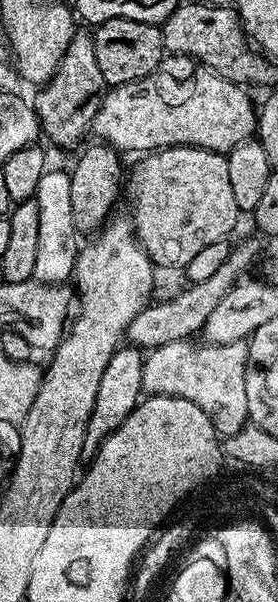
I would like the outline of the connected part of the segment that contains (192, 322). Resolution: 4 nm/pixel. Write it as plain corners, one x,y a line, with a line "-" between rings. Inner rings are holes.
241,241
238,245
234,244
227,255
227,263
223,263
223,267
219,267
219,271
215,271
211,279
194,281
188,286
190,289
185,289
166,301
154,300
146,305
143,311
139,311
139,315
135,315
135,319
131,319
129,324
128,344
134,349
148,351
155,347
163,347
167,343
196,338
196,333
198,336
204,330
211,311
215,311
215,306
222,301
223,295
227,295
227,291
231,291
231,287
235,287
238,281
248,274
245,272
256,263
260,253
261,245
257,241

